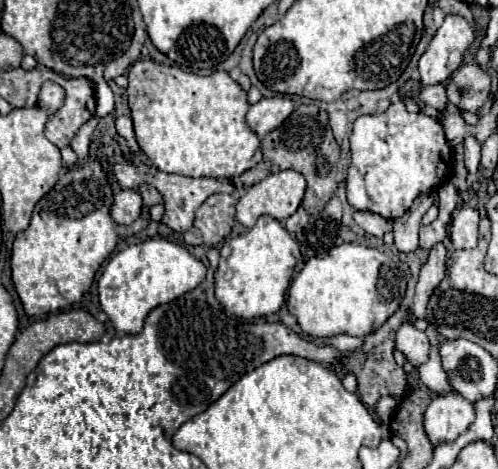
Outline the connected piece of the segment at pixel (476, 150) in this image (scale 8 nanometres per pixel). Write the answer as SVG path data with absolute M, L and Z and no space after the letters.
M466 136L464 138L464 162L470 174L476 174L478 170L478 162L480 162L480 142L476 140L476 136Z

